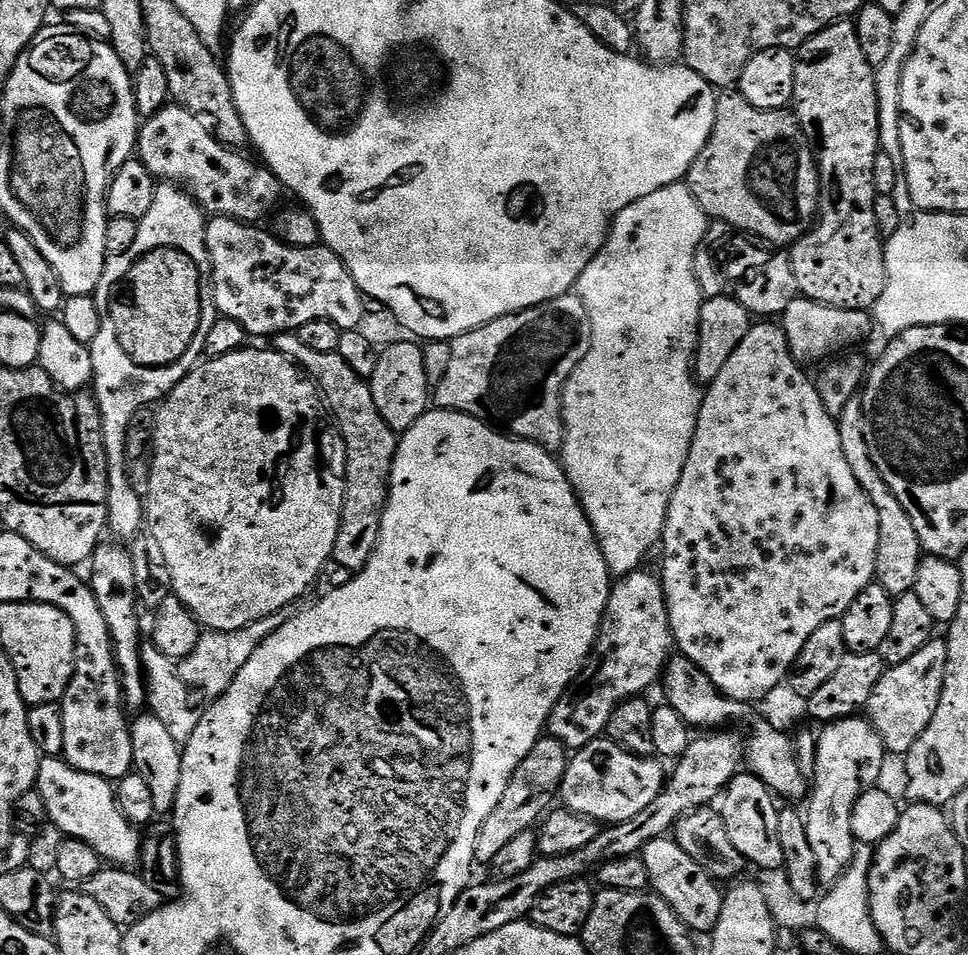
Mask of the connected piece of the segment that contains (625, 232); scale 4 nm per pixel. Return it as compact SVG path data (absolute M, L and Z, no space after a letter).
M687 183L671 184L662 190L654 190L654 194L646 194L646 198L638 198L626 210L622 210L612 222L608 230L602 250L582 270L580 279L576 281L575 291L586 306L586 314L590 318L592 341L590 350L582 362L570 374L564 383L564 447L558 453L558 459L564 466L564 473L570 486L576 491L578 502L594 530L600 543L602 554L606 558L606 566L613 577L619 578L637 571L644 560L644 555L652 547L661 543L666 526L666 514L670 506L670 498L678 486L678 478L686 466L686 458L690 454L690 446L694 438L694 430L698 426L698 414L702 399L702 388L694 375L694 357L698 342L698 326L700 325L700 307L704 305L705 296L700 292L698 278L694 274L694 254L702 242L710 223L708 217L698 206L694 194Z

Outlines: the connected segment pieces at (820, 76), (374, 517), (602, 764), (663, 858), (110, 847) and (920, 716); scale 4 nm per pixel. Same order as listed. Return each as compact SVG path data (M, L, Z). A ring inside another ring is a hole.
M851 19L838 20L834 24L827 24L818 34L814 34L795 53L796 73L794 74L794 94L790 105L801 125L809 129L816 128L820 135L820 148L818 144L818 163L820 166L820 211L810 231L797 240L790 248L790 259L794 278L800 287L799 295L806 300L815 300L818 303L828 304L830 307L849 308L850 310L862 311L875 309L878 298L882 298L882 290L886 290L888 275L886 274L886 262L884 261L884 245L876 219L874 218L874 202L876 201L876 187L874 186L874 162L876 155L882 150L882 137L880 134L880 111L878 110L878 94L876 93L876 73L866 62L866 54L862 54L862 45L858 43L855 23Z
M282 332L274 340L275 351L287 356L310 377L320 393L335 427L346 446L346 474L344 475L344 509L340 519L338 538L334 542L332 560L340 563L355 574L366 566L380 533L380 519L384 513L384 503L388 501L388 483L392 473L392 463L396 457L397 433L378 414L374 406L374 394L369 381L364 380L337 352L322 354L304 345L295 332Z
M595 740L584 748L575 749L558 789L559 799L564 799L561 800L563 807L569 812L577 812L601 826L630 822L630 818L642 814L664 790L666 768L664 772L659 763L663 764L656 758L630 754L613 740Z
M660 836L651 840L643 853L648 875L648 888L660 896L674 910L674 914L688 927L693 934L711 934L718 926L718 918L722 914L724 892L721 885L707 872L682 846L678 846L674 838Z
M45 756L38 766L34 791L42 794L42 802L48 811L50 823L58 826L58 830L62 830L67 839L86 842L86 846L90 846L90 850L94 850L100 855L101 861L112 866L132 866L139 861L141 833L129 824L127 818L122 814L116 801L116 789L109 781L98 778L94 774L79 772L77 768L71 768L67 760L59 756Z
M933 638L926 642L926 646L922 646L922 650L906 658L906 662L885 667L882 678L878 678L878 686L874 686L874 694L870 694L866 718L891 755L893 752L903 757L912 749L914 742L922 738L922 730L930 726L930 718L934 718L934 710L938 710L938 702L942 698L947 661L947 639Z

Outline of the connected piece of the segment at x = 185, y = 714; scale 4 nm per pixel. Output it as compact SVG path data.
M279 612L250 626L242 626L242 630L237 632L205 631L196 649L181 660L166 658L166 654L159 652L151 642L141 643L144 682L148 686L147 707L151 715L156 716L166 730L170 730L174 742L181 746L187 744L208 707L232 685L238 670L250 662L250 654L254 654L254 650L258 650L258 646L262 646L262 642L266 642L274 630L283 626L285 619L285 613Z

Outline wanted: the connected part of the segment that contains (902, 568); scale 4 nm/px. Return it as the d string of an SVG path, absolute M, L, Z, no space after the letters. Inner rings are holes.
M859 399L847 403L838 417L838 438L842 438L842 454L846 454L846 462L850 462L850 471L858 478L858 486L870 498L874 510L878 510L878 558L876 559L875 583L880 584L894 598L913 591L918 578L918 566L922 559L922 549L918 530L914 530L914 522L910 522L910 514L902 507L902 502L894 498L890 486L878 474L878 466L874 466L874 458L870 458L870 446L864 441L864 411Z

